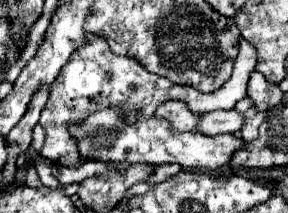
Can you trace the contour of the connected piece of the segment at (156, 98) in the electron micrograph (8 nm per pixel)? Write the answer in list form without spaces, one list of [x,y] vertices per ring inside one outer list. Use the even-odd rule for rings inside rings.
[[[86,33],[84,37],[86,37],[86,41],[76,49],[76,53],[72,53],[70,61],[64,65],[64,69],[60,71],[56,81],[50,85],[50,99],[40,117],[40,125],[48,133],[48,139],[44,141],[44,149],[40,151],[40,155],[50,159],[52,163],[64,165],[64,167],[80,167],[82,163],[86,163],[86,159],[82,159],[82,155],[78,153],[78,145],[72,139],[68,127],[82,123],[88,115],[92,115],[100,109],[116,107],[122,111],[124,121],[132,125],[140,115],[152,117],[156,107],[170,99],[184,101],[194,115],[210,113],[216,109],[232,109],[240,99],[246,97],[246,83],[248,83],[250,73],[256,67],[256,47],[242,37],[238,57],[234,59],[232,77],[216,93],[204,95],[192,87],[176,85],[170,79],[164,79],[160,75],[146,71],[132,57],[114,55],[108,49],[108,43],[94,33]]]

